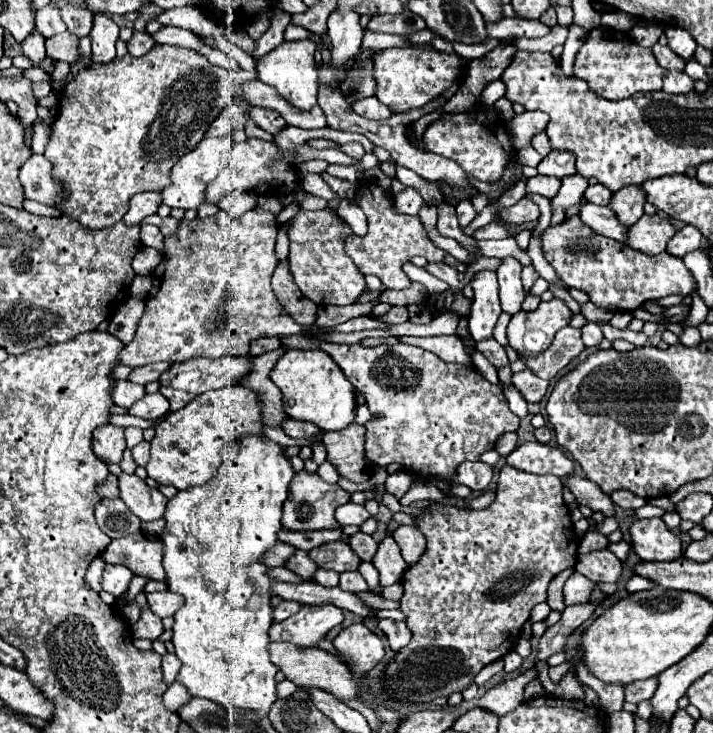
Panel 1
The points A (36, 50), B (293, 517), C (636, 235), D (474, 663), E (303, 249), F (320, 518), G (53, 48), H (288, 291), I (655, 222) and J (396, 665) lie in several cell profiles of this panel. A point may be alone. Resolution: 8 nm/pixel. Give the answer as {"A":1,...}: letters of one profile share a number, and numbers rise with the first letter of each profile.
{"A":1,"B":2,"C":3,"D":4,"E":5,"F":2,"G":6,"H":7,"I":3,"J":4}

